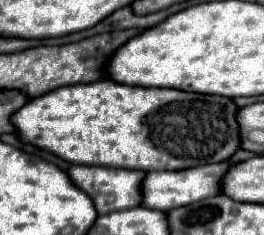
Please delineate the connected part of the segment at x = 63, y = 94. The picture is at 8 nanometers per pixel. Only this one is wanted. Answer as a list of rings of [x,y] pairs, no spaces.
[[[114,80],[72,84],[52,90],[44,96],[32,98],[20,114],[16,114],[16,128],[24,142],[46,148],[72,164],[96,164],[112,168],[152,170],[186,170],[202,164],[230,160],[242,148],[238,106],[226,96],[196,94],[176,88],[144,88],[118,84]]]

